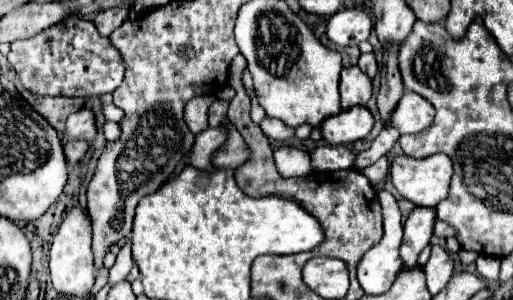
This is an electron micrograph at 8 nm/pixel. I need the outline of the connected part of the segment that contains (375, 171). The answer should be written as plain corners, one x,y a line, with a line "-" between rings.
386,156
381,157
376,163
373,165
360,170
362,174
364,174
373,186
376,186
378,183
383,181
389,171
389,162

